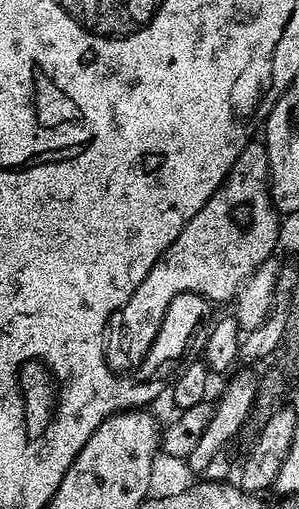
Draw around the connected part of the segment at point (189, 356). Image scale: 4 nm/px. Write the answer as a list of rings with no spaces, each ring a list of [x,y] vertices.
[[[192,292],[177,294],[162,318],[161,329],[158,331],[157,338],[154,339],[153,346],[146,352],[139,367],[134,369],[130,376],[113,375],[113,383],[129,384],[132,388],[136,383],[145,384],[145,394],[141,398],[142,403],[149,404],[162,393],[164,395],[169,386],[168,382],[174,381],[181,370],[200,355],[205,339],[202,332],[207,324],[205,320],[209,314],[209,308],[211,308],[210,301],[201,295]]]

